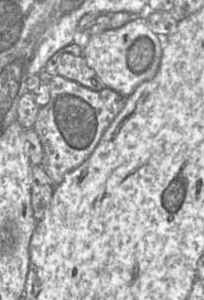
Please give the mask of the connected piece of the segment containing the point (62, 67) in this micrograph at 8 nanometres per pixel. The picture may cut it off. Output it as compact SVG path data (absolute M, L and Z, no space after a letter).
M64 53L58 61L57 74L94 91L106 87L82 55Z

